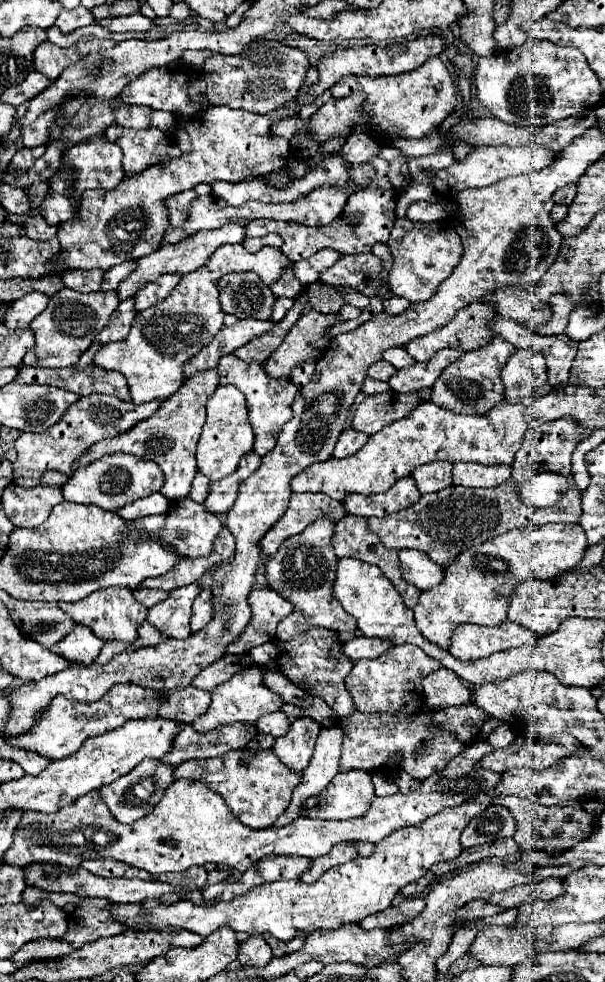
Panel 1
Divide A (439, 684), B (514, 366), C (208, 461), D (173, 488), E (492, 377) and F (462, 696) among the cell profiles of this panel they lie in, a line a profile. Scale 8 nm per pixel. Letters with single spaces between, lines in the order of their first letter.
A F
B
C
D
E

